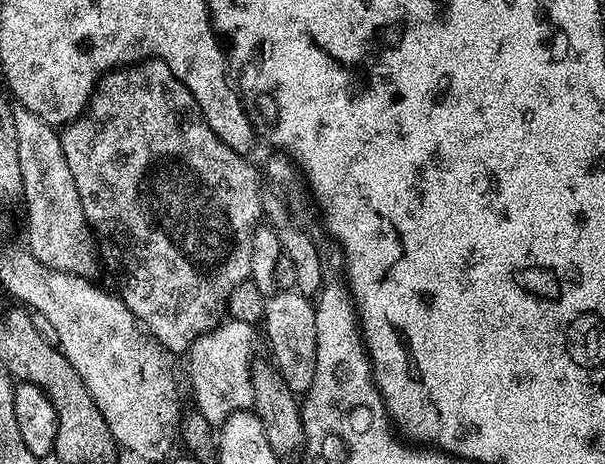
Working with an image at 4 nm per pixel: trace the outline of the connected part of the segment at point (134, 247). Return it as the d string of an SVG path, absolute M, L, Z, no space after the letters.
M148 58L137 64L115 68L109 74L103 74L98 81L98 87L86 105L86 110L74 122L68 122L61 127L60 137L64 148L64 160L68 160L68 168L72 172L72 180L76 184L76 192L80 196L80 204L84 208L86 224L96 235L97 245L100 247L100 258L106 261L110 270L118 273L118 286L120 297L139 322L149 333L153 334L165 350L171 355L185 355L190 346L201 334L209 330L215 330L227 317L227 304L230 293L235 290L241 282L247 281L252 272L252 236L254 230L263 221L264 211L262 209L262 182L258 179L260 170L253 166L249 157L232 152L212 128L208 128L208 120L202 115L200 104L184 88L184 84L174 75L172 68L164 64L158 58Z

